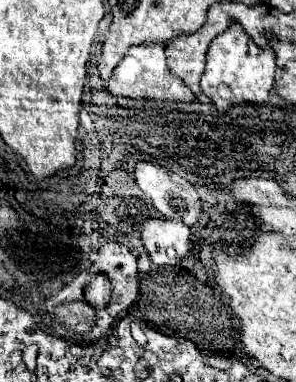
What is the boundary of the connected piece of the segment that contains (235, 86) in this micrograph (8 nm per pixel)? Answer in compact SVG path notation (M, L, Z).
M231 23L209 45L207 67L201 77L201 89L205 95L211 97L211 101L221 113L225 113L229 105L241 101L267 103L269 91L273 89L275 83L275 71L277 71L277 63L273 51L269 51L269 47L263 49L255 45L255 41L239 23Z

